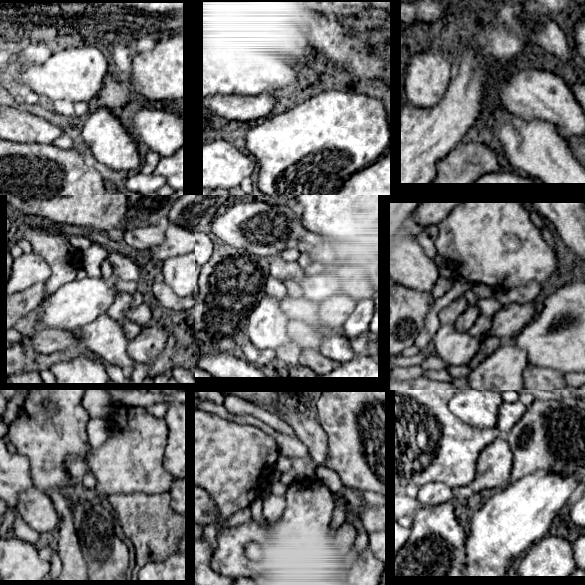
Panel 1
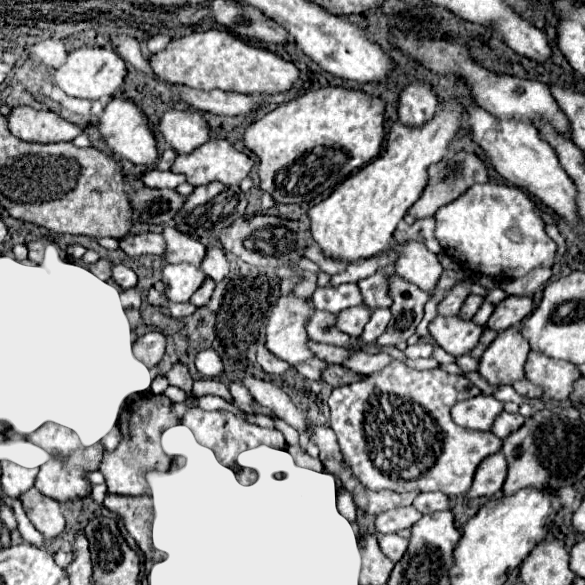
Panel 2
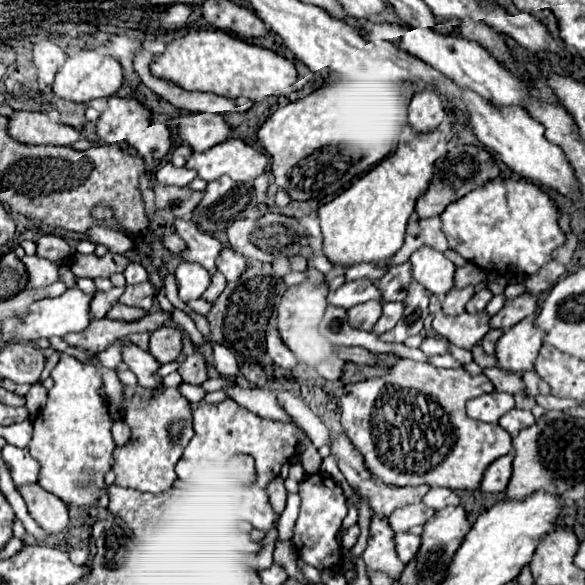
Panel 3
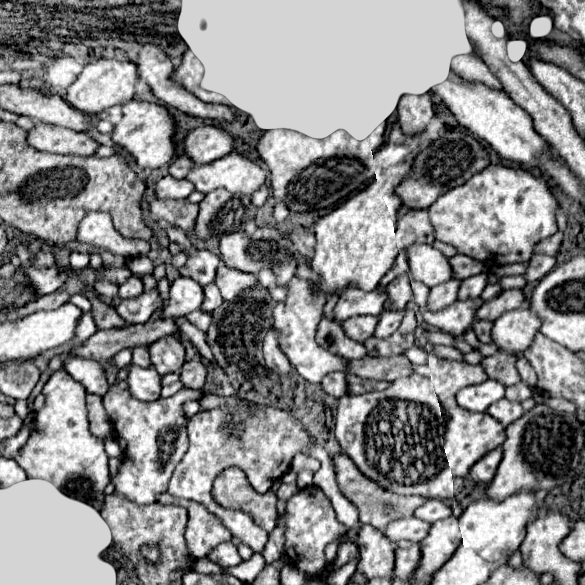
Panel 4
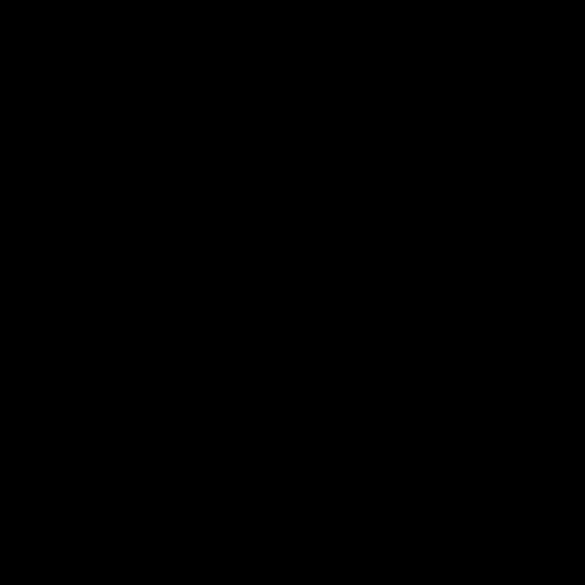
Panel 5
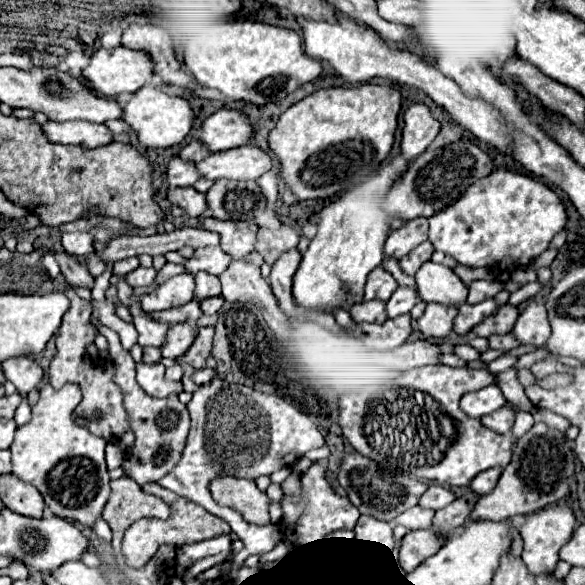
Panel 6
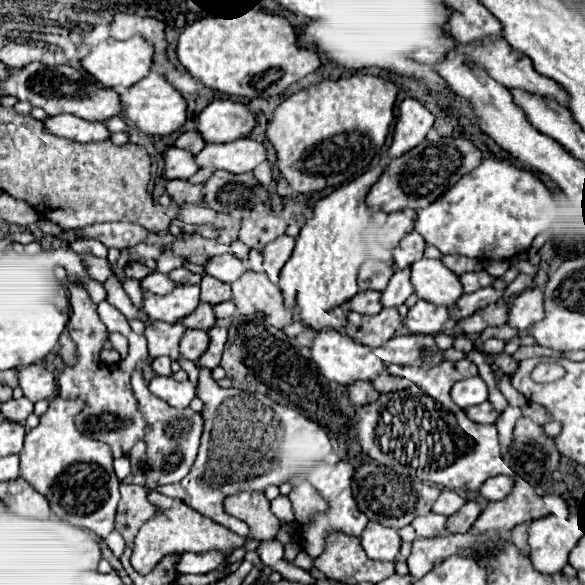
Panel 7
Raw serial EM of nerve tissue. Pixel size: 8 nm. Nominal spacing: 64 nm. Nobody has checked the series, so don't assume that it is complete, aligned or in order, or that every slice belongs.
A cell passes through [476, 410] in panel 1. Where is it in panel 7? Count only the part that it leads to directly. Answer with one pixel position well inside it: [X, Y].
[472, 392]

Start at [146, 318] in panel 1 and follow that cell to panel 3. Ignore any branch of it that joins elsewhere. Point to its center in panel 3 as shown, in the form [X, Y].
[121, 313]

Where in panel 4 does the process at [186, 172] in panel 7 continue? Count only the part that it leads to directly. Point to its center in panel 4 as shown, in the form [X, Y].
[169, 187]

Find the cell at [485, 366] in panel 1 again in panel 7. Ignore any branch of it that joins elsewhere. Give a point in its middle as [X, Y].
[529, 306]

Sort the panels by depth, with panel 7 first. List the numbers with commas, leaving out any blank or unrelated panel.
7, 6, 4, 3, 2, 1

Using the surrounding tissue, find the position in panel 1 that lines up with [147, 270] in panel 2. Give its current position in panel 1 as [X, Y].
[154, 263]

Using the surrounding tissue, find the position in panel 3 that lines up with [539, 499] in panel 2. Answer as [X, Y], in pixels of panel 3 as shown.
[547, 497]

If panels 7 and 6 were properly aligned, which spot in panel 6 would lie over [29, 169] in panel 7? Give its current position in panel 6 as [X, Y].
[20, 162]

